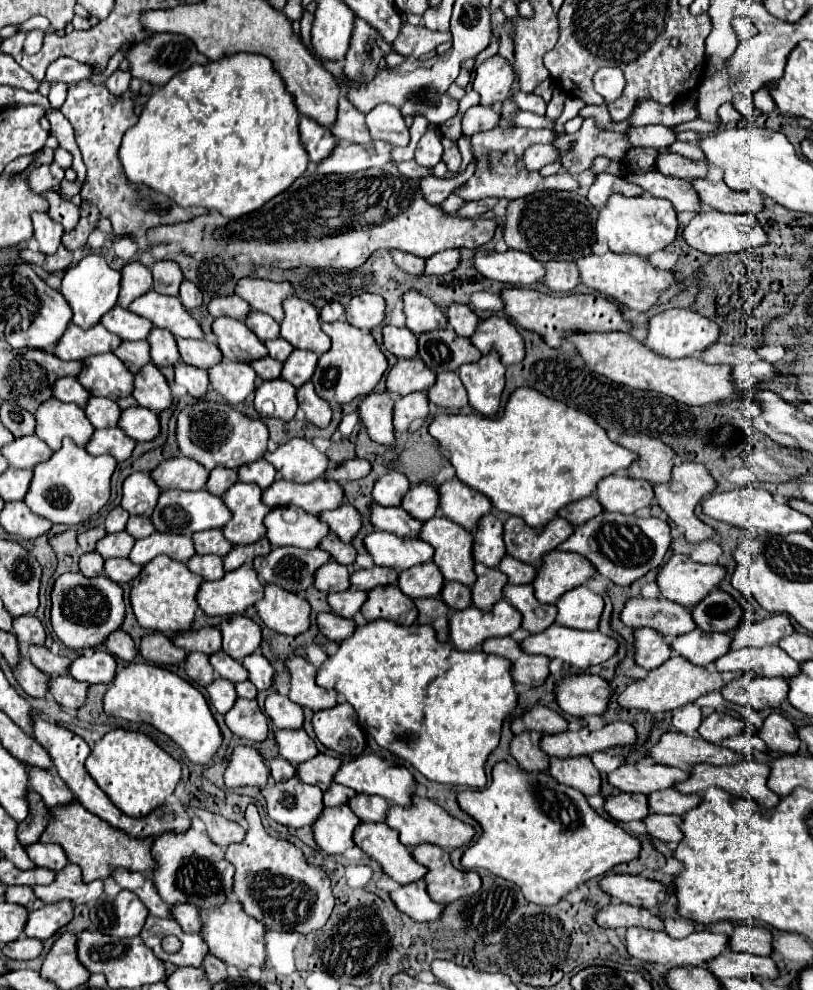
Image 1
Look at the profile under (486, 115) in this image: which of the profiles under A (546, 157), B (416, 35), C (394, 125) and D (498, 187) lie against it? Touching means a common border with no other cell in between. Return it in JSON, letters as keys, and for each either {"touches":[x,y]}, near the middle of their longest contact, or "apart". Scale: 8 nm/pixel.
{"A":"apart","B":"apart","C":"apart","D":{"touches":[485,130]}}

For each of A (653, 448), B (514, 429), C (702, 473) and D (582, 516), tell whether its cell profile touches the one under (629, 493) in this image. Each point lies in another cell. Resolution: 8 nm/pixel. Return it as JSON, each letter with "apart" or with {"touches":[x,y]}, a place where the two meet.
{"A":{"touches":[639,478]},"B":{"touches":[608,476]},"C":{"touches":[654,494]},"D":{"touches":[599,501]}}

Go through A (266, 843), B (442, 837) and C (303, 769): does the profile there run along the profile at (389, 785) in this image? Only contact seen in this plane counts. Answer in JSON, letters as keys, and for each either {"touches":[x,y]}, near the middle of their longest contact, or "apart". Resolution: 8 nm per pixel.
{"A":"apart","B":{"touches":[404,806]},"C":{"touches":[337,771]}}

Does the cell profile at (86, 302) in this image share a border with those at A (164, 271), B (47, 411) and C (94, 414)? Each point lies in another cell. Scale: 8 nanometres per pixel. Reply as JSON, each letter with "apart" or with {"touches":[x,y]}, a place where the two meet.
{"A":"apart","B":"apart","C":"apart"}

